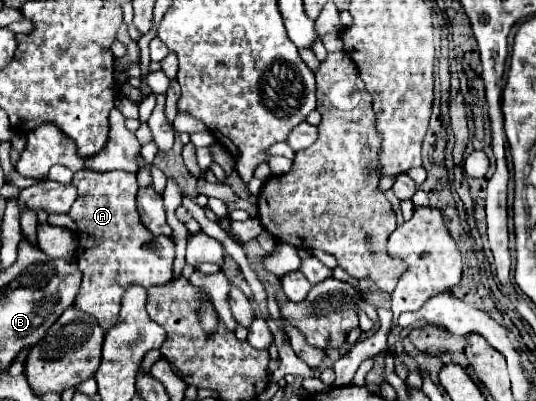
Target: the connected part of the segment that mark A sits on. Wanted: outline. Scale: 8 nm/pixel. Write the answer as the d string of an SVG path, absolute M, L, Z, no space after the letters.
M78 171L74 173L72 183L78 187L78 199L70 207L70 217L78 223L80 231L86 231L86 237L80 239L80 249L76 251L84 279L74 305L84 313L94 315L100 321L100 327L108 331L118 323L120 299L130 285L150 289L172 281L174 243L170 237L154 237L140 223L136 211L138 183L134 173Z

